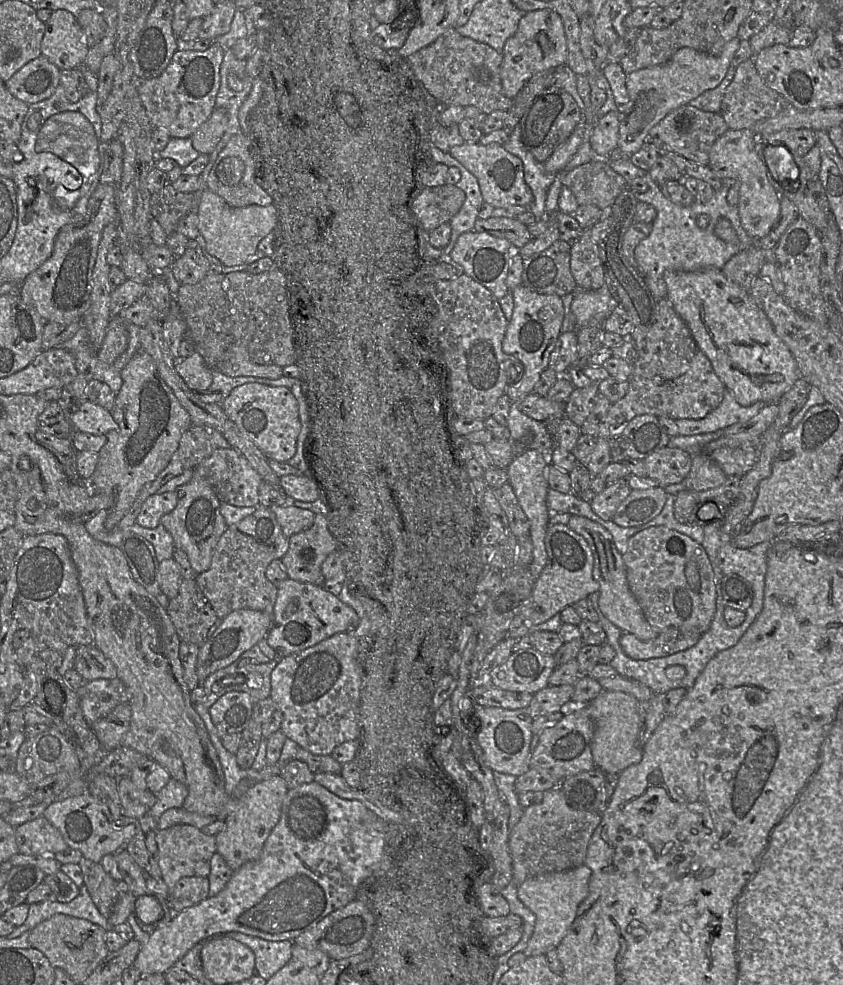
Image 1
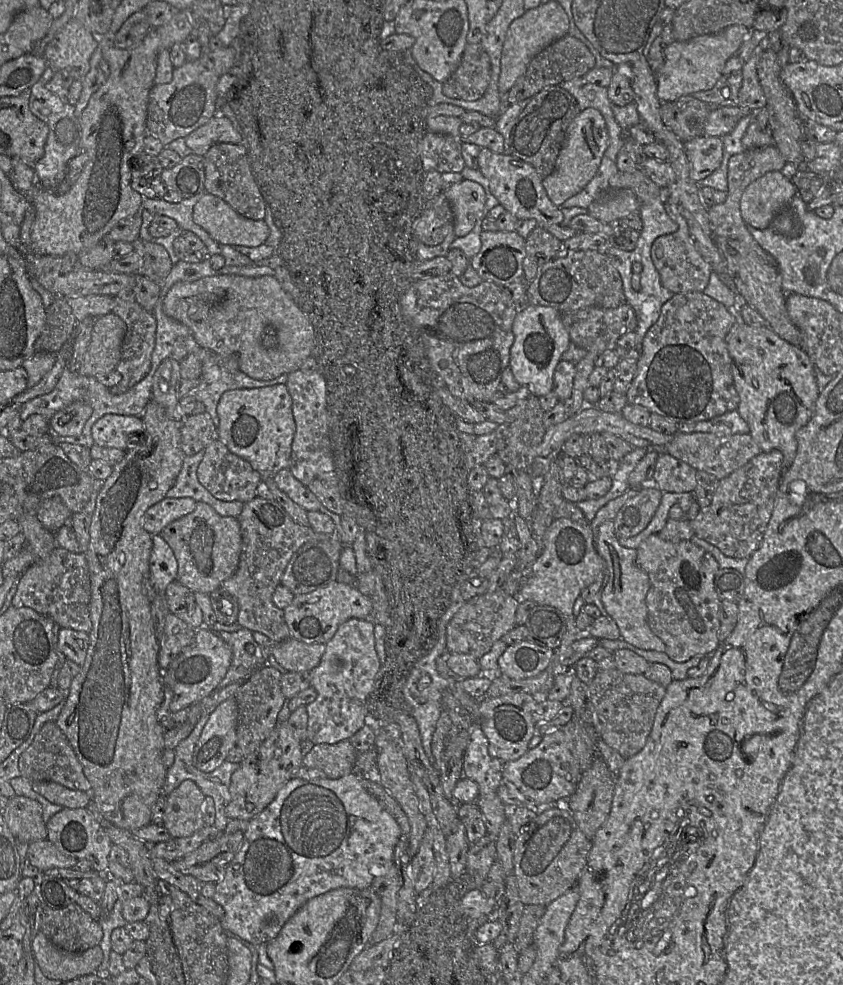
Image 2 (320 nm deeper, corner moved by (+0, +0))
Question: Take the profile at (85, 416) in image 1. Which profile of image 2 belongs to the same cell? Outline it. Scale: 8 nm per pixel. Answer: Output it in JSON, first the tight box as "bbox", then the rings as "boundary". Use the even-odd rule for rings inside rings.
{"bbox":[92,414,145,451],"boundary":[[[106,414],[92,426],[94,443],[101,447],[126,451],[129,438],[143,435],[145,426],[140,416]]]}

